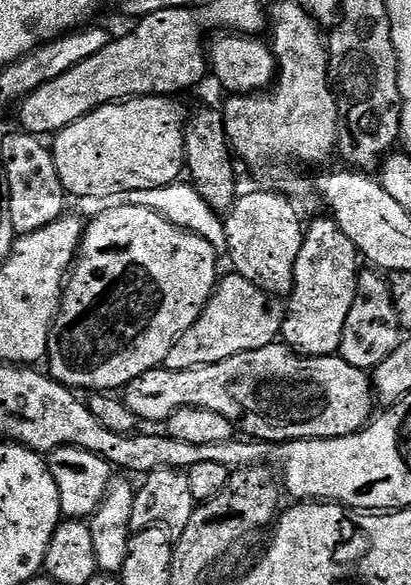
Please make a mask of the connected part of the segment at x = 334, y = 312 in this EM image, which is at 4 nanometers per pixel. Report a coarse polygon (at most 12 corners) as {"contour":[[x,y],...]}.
{"contour":[[335,219],[306,227],[282,341],[339,353],[361,255]]}

